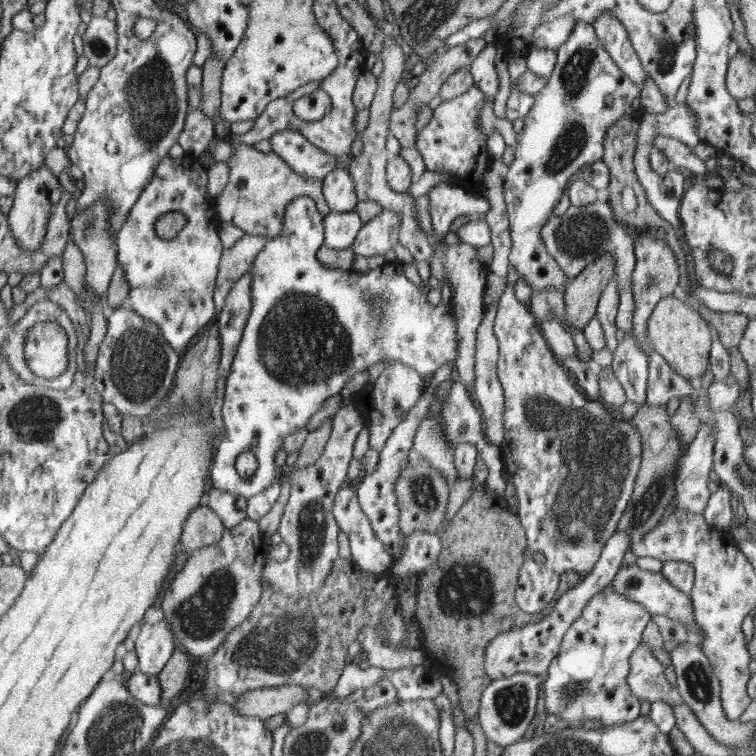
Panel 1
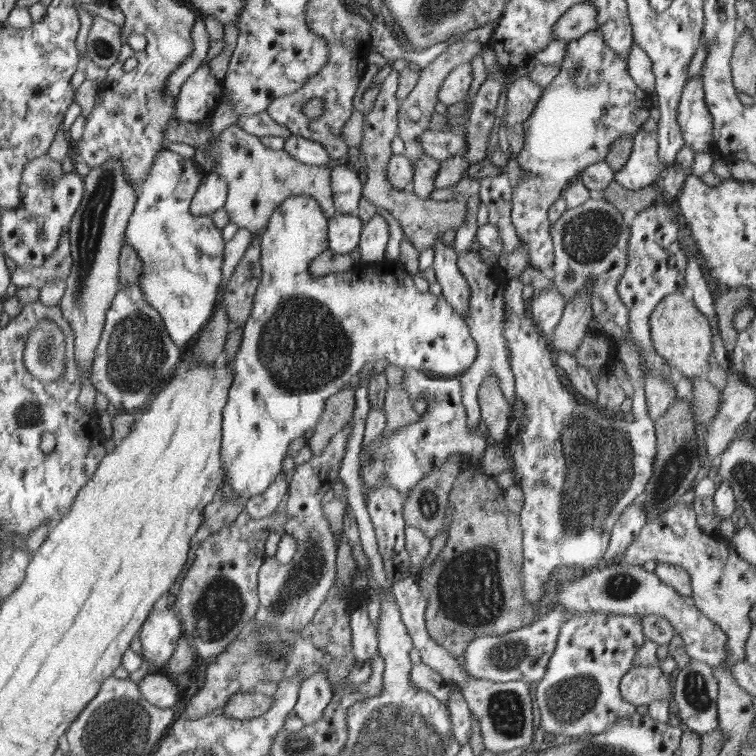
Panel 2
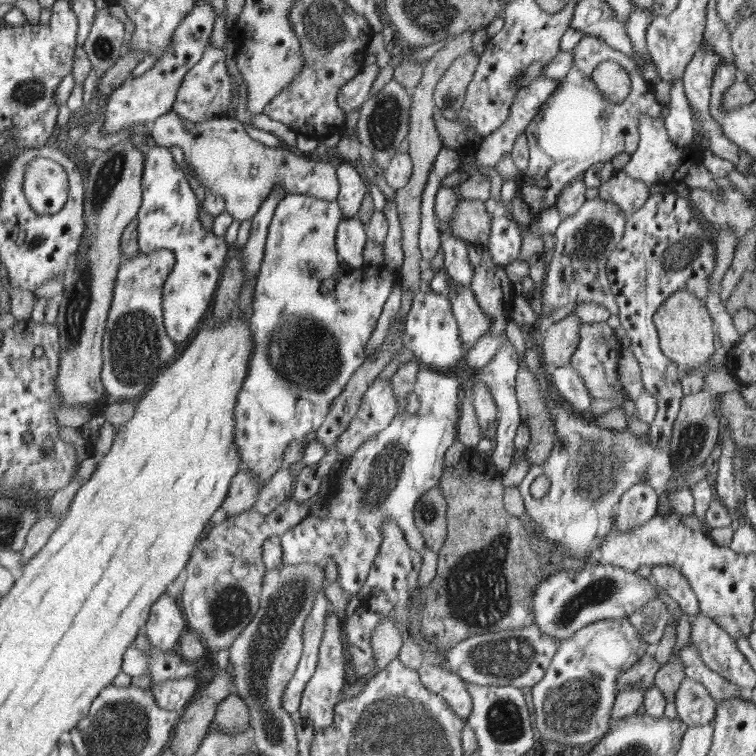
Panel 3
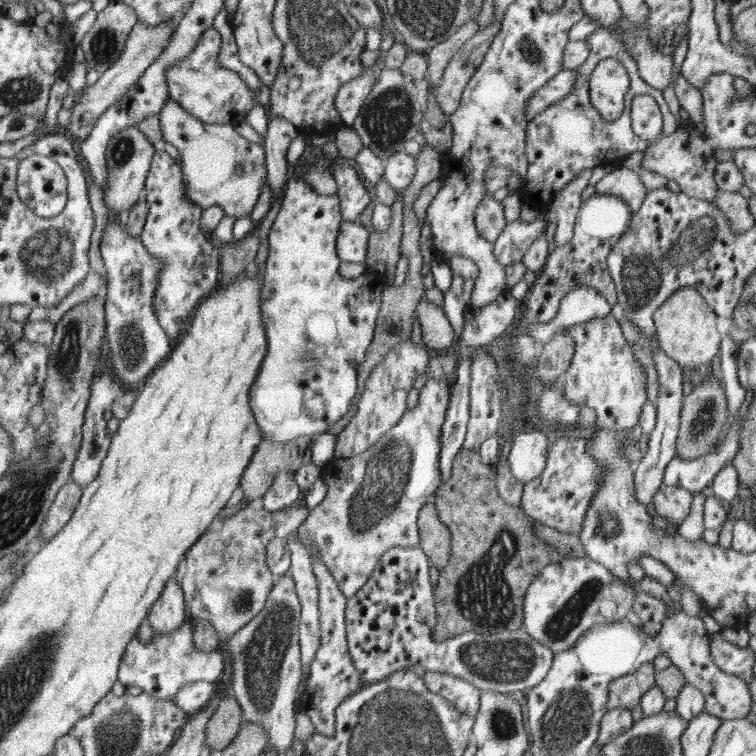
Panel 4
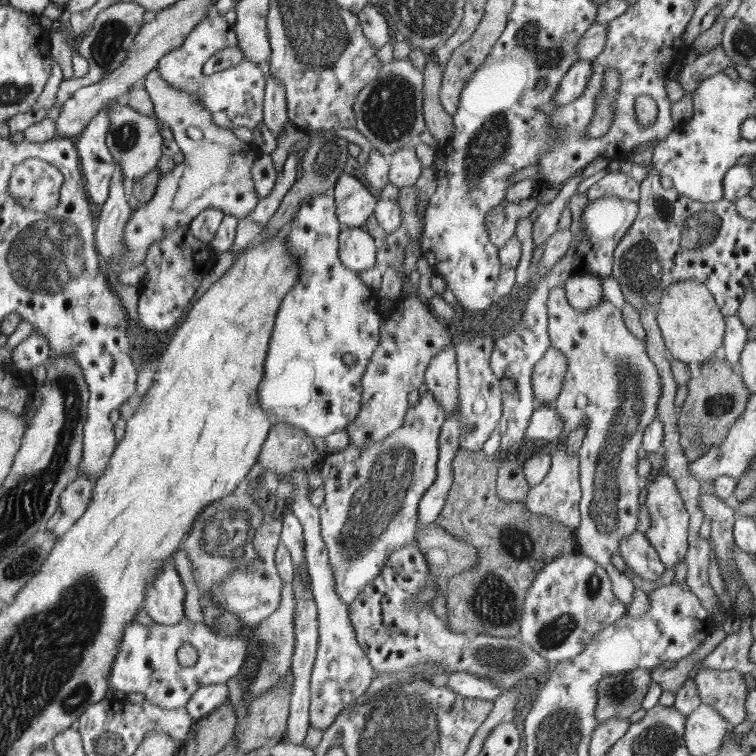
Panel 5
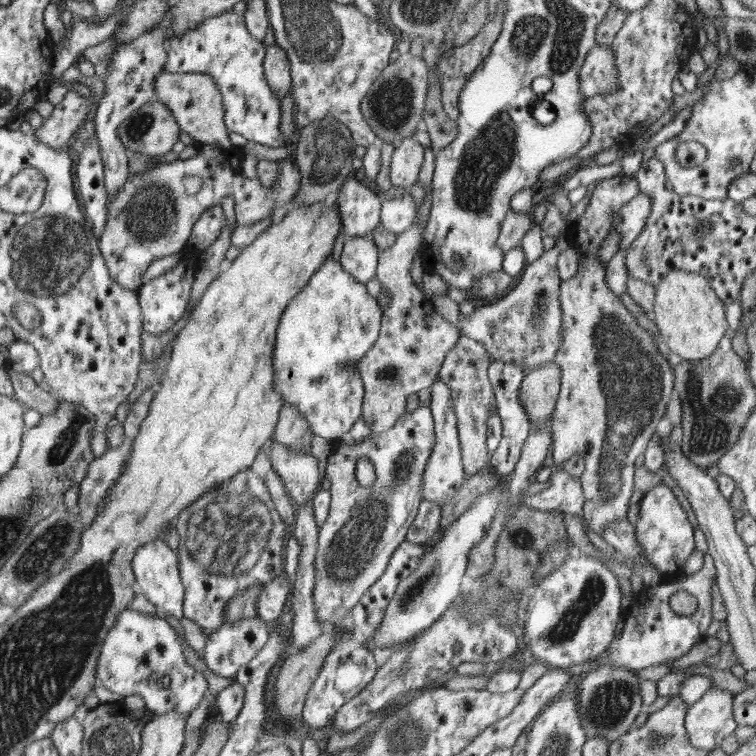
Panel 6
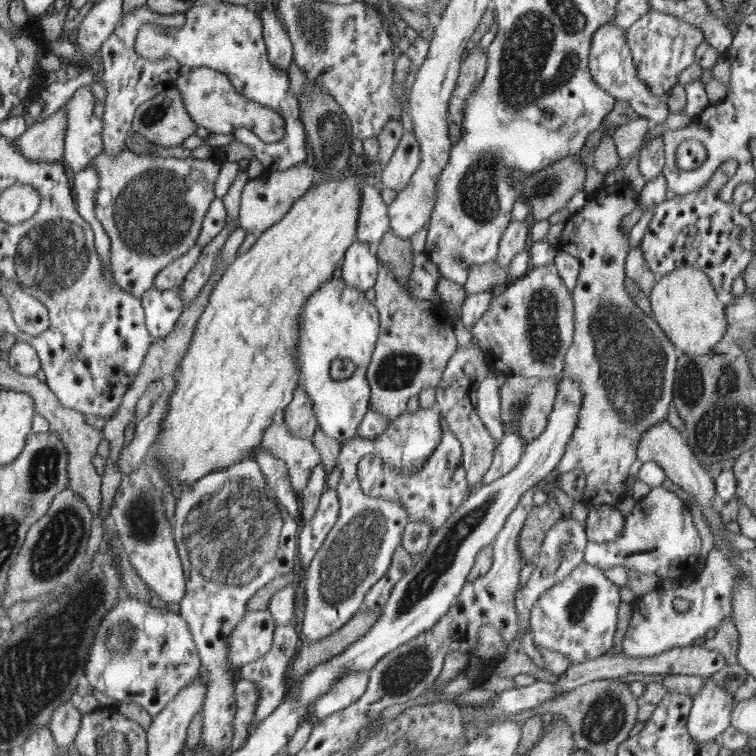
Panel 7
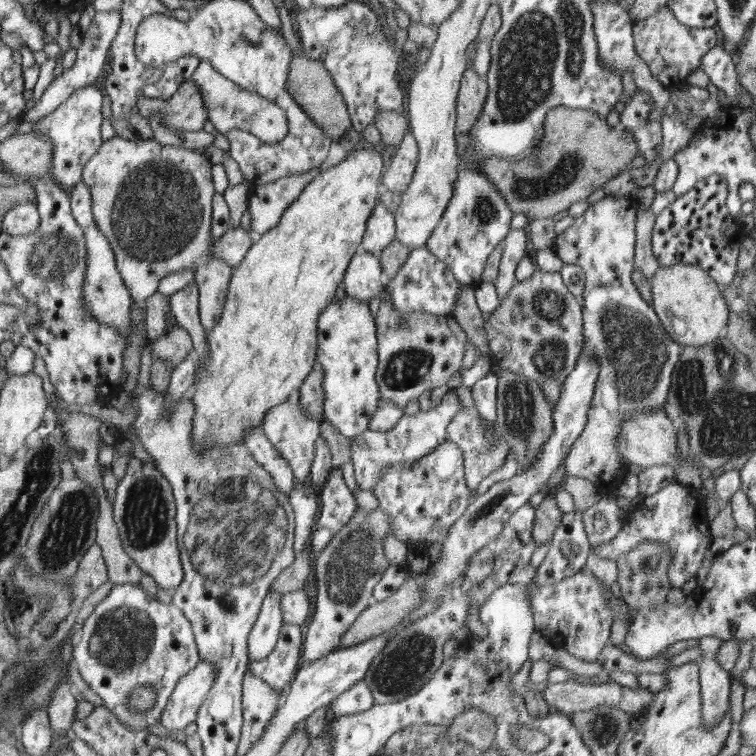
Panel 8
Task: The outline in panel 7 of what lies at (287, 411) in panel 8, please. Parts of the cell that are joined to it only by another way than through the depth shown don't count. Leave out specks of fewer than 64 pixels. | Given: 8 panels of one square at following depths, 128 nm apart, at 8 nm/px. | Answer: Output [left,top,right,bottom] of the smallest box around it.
[261,413,322,493]

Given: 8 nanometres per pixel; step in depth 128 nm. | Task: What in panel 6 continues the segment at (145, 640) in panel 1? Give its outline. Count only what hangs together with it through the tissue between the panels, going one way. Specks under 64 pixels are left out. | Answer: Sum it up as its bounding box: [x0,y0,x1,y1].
[132,539,184,620]

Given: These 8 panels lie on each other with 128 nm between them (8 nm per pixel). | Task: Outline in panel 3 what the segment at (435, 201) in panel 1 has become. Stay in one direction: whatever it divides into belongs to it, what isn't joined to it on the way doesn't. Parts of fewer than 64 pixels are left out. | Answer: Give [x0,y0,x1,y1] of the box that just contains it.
[447,278,493,349]

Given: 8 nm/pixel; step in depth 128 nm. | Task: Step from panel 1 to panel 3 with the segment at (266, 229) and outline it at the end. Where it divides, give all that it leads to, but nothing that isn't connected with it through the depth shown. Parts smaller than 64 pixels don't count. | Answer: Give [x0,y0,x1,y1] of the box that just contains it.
[150,110,339,222]

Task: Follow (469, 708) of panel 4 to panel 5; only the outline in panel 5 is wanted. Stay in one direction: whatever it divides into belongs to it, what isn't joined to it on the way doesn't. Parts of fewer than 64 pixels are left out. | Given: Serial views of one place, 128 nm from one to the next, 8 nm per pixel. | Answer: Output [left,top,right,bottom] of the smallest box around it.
[447,672,502,702]

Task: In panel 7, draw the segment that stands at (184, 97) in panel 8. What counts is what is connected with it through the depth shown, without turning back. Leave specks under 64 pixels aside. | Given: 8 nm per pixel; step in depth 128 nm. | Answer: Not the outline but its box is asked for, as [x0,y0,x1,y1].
[131,86,197,148]

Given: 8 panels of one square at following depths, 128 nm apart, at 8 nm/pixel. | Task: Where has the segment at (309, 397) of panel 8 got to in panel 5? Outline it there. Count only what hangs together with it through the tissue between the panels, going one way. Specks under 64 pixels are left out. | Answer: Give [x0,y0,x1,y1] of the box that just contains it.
[257,423,321,476]

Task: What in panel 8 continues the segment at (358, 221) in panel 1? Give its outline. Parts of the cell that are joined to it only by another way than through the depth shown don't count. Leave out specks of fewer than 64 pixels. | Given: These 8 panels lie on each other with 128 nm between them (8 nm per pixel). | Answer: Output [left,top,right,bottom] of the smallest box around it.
[344,251,382,302]

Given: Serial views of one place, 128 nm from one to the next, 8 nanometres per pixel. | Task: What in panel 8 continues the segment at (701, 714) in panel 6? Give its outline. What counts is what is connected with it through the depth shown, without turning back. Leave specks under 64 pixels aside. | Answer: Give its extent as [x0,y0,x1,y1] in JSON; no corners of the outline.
[694,636,731,732]

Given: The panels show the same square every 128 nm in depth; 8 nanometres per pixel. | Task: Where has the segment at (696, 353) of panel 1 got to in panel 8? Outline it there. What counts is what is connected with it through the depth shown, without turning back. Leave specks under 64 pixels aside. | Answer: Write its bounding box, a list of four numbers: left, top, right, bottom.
[651,264,730,347]

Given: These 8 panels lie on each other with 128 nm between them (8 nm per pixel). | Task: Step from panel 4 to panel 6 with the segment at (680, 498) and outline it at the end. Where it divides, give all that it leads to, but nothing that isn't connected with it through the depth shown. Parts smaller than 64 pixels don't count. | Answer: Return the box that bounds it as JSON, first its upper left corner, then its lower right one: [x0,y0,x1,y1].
[635,484,694,584]

